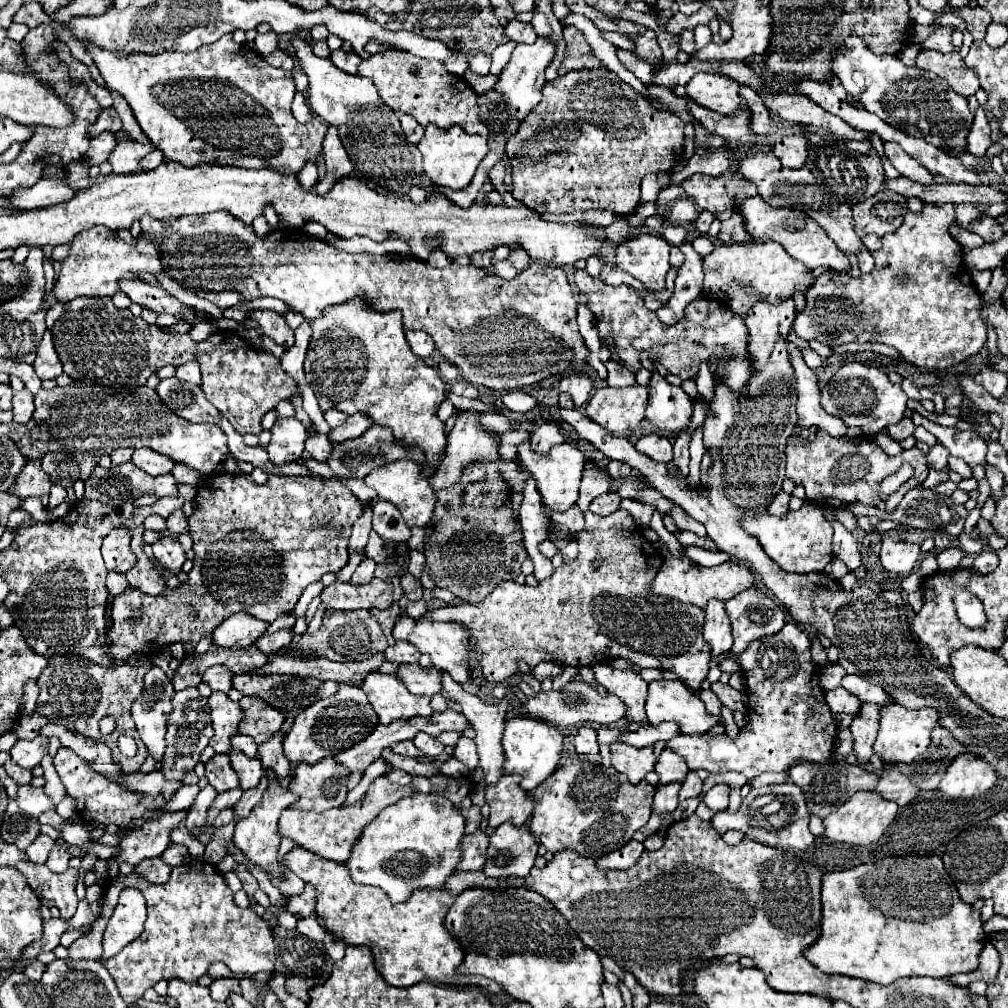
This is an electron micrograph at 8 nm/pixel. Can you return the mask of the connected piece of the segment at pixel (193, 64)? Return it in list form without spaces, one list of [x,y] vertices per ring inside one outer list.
[[[231,34],[189,54],[163,52],[157,56],[117,56],[115,52],[97,48],[95,44],[85,44],[85,48],[95,60],[109,90],[119,92],[129,102],[145,136],[165,154],[165,158],[173,162],[179,162],[187,168],[207,162],[297,174],[305,162],[317,162],[321,156],[321,142],[325,138],[327,126],[315,114],[309,124],[299,124],[291,114],[291,102],[297,92],[293,74],[269,66],[257,52],[237,44]]]

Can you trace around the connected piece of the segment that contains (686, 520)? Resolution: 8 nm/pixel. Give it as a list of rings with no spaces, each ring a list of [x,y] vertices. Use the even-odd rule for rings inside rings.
[[[677,508],[677,512],[673,512],[673,516],[671,516],[675,522],[677,522],[677,526],[683,530],[691,530],[691,532],[695,532],[697,536],[705,536],[707,532],[705,532],[705,528],[703,528],[703,524],[699,524],[699,522],[695,522],[687,512],[683,514],[681,512],[681,508]]]

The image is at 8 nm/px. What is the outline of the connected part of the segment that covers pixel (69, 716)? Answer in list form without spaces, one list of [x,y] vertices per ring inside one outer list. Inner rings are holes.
[[[65,654],[65,656],[53,656],[49,658],[49,664],[45,672],[41,672],[37,684],[39,684],[39,698],[37,698],[37,712],[49,716],[49,722],[67,724],[67,728],[73,728],[85,736],[93,736],[101,742],[107,742],[111,750],[115,752],[117,762],[125,772],[137,772],[141,762],[145,762],[147,752],[145,744],[141,744],[141,738],[137,736],[137,728],[133,728],[131,718],[131,704],[143,690],[143,678],[153,668],[153,662],[145,662],[141,666],[131,666],[127,662],[119,662],[115,666],[99,666],[91,660],[85,660],[77,654]],[[103,692],[115,692],[115,700],[109,694]],[[103,716],[113,716],[117,720],[117,730],[113,736],[101,736],[99,732],[99,720]],[[121,734],[129,734],[137,740],[137,754],[133,758],[125,758],[117,750],[117,738]]]

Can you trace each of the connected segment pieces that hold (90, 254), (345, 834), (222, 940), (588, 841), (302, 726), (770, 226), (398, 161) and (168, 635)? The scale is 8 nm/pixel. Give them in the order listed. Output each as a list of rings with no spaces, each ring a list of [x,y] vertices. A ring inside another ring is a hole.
[[[89,228],[85,232],[81,232],[81,236],[77,236],[77,240],[73,240],[71,250],[67,260],[63,260],[61,264],[61,272],[59,278],[53,286],[51,292],[45,294],[41,310],[49,310],[53,308],[57,302],[65,304],[69,300],[75,300],[79,296],[113,296],[119,290],[119,280],[121,278],[135,278],[137,272],[163,272],[163,264],[161,264],[161,256],[157,252],[157,244],[145,240],[143,236],[137,238],[137,244],[127,244],[119,238],[117,232],[109,232],[109,228]]]
[[[381,776],[381,778],[371,782],[371,786],[365,792],[365,796],[359,802],[355,802],[353,806],[333,808],[333,810],[321,812],[321,814],[301,812],[301,810],[295,810],[295,808],[283,810],[281,818],[279,818],[279,832],[281,832],[281,836],[293,838],[299,846],[303,846],[305,850],[309,850],[309,852],[313,852],[317,856],[323,856],[323,858],[335,860],[335,862],[347,862],[349,854],[351,854],[351,848],[355,846],[355,842],[363,834],[363,828],[369,824],[369,820],[375,820],[377,814],[385,806],[395,804],[401,798],[411,796],[415,792],[417,790],[413,786],[399,786],[399,784],[393,784],[393,782],[389,782],[387,778]]]
[[[191,860],[187,864],[175,866],[173,868],[173,876],[169,878],[169,882],[165,884],[145,884],[145,882],[135,882],[131,886],[137,886],[141,890],[141,894],[147,900],[147,908],[149,908],[149,918],[145,924],[143,934],[133,940],[131,944],[127,944],[119,954],[115,954],[113,958],[103,960],[103,932],[107,926],[109,916],[113,914],[115,906],[117,906],[117,896],[119,892],[125,888],[125,878],[117,878],[115,882],[111,882],[103,894],[105,898],[101,900],[101,916],[91,924],[91,932],[79,936],[71,946],[69,946],[69,956],[73,960],[101,960],[103,966],[109,970],[111,978],[117,984],[119,996],[125,1000],[127,1006],[137,1004],[137,1000],[141,1000],[143,992],[147,988],[153,988],[159,980],[173,980],[173,978],[181,978],[185,982],[197,982],[213,962],[223,962],[225,966],[229,966],[231,972],[235,974],[257,974],[257,972],[271,972],[273,964],[275,964],[275,944],[273,944],[273,932],[271,926],[257,916],[253,910],[243,910],[237,908],[233,902],[233,892],[229,890],[225,878],[221,876],[221,872],[213,866],[207,864],[205,860]]]
[[[569,756],[565,760],[563,768],[557,768],[553,776],[541,784],[541,788],[533,790],[535,796],[535,810],[533,810],[533,836],[543,844],[547,850],[557,852],[557,850],[575,850],[577,854],[585,858],[599,858],[605,856],[607,852],[619,850],[625,846],[633,834],[647,824],[653,808],[653,794],[655,788],[643,780],[639,786],[629,784],[621,772],[615,768],[605,768],[601,764],[589,764],[583,760],[577,760],[575,756]]]
[[[341,684],[337,694],[319,700],[295,718],[291,732],[283,740],[283,752],[291,760],[291,764],[317,764],[317,760],[323,760],[325,756],[335,756],[337,752],[343,752],[345,748],[351,748],[353,744],[365,740],[365,736],[369,736],[377,724],[379,716],[371,708],[365,692],[361,688]]]
[[[753,196],[753,198],[743,200],[743,204],[739,206],[739,214],[745,220],[745,230],[755,240],[779,242],[791,258],[803,262],[807,268],[815,270],[819,266],[829,266],[829,268],[843,272],[843,274],[847,274],[851,270],[847,256],[833,244],[833,240],[823,232],[823,228],[813,218],[803,214],[801,210],[797,210],[797,208],[773,208],[761,196]]]
[[[293,34],[289,42],[299,66],[309,78],[311,110],[331,126],[337,126],[357,176],[369,184],[369,188],[385,196],[407,196],[413,186],[421,186],[421,156],[417,148],[407,142],[399,116],[381,100],[375,84],[369,78],[339,70],[329,58],[317,58],[299,34]]]
[[[213,472],[199,480],[195,502],[197,508],[189,518],[195,550],[189,582],[181,584],[175,590],[167,588],[161,596],[149,596],[137,588],[115,596],[109,612],[111,626],[103,642],[103,650],[111,658],[127,660],[131,654],[153,656],[161,646],[169,646],[173,642],[181,642],[185,654],[193,654],[193,648],[201,636],[213,632],[217,624],[225,620],[225,616],[241,610],[259,620],[273,622],[279,614],[293,610],[295,602],[311,582],[321,580],[325,572],[339,572],[347,564],[351,526],[363,514],[363,504],[341,482],[325,480],[319,476],[269,476],[269,482],[259,486],[245,474],[235,476],[227,472]],[[317,528],[327,528],[331,532],[321,536],[315,534]]]

